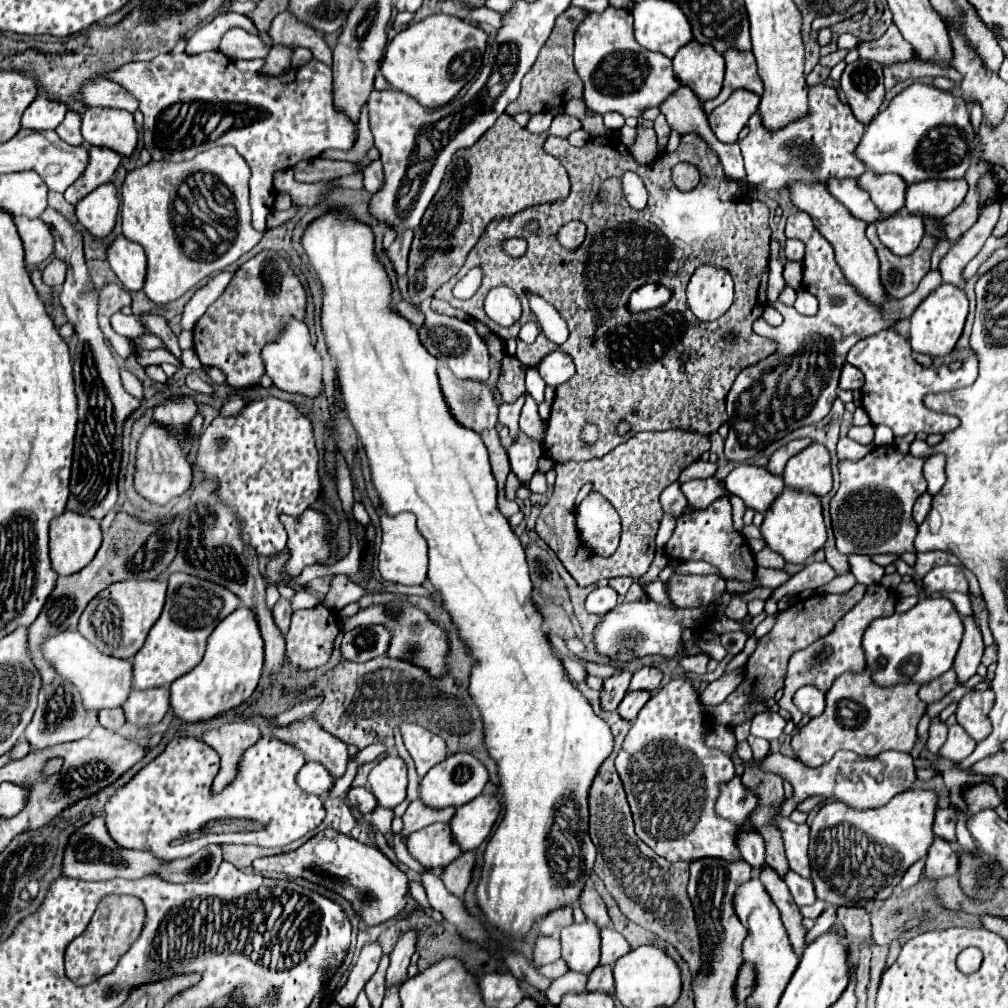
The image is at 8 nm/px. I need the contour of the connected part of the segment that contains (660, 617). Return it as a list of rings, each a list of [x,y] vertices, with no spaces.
[[[646,601],[642,605],[618,605],[614,611],[604,615],[602,623],[594,633],[596,651],[608,655],[612,661],[630,663],[648,657],[648,655],[662,655],[674,657],[680,651],[680,633],[684,627],[692,627],[694,619],[706,621],[706,607],[698,609],[668,609],[654,601]]]

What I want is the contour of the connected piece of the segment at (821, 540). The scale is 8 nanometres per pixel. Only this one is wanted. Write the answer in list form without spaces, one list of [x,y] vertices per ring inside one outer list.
[[[786,487],[782,495],[770,505],[770,509],[764,515],[760,531],[766,541],[766,547],[780,553],[786,559],[786,563],[794,565],[806,565],[808,557],[812,557],[818,549],[822,549],[828,537],[820,499],[810,491],[796,491],[790,487]]]

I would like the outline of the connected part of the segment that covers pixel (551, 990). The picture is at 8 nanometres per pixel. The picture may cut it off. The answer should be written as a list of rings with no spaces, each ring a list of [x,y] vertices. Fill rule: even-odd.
[[[568,971],[566,975],[562,975],[550,983],[546,997],[557,1006],[560,1003],[560,997],[564,997],[564,993],[578,993],[580,989],[584,989],[584,985],[586,985],[586,975]]]

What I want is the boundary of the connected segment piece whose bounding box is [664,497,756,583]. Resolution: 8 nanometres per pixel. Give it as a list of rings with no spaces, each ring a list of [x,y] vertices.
[[[718,497],[702,511],[684,513],[676,521],[676,529],[668,539],[664,553],[672,561],[706,561],[714,565],[726,581],[752,583],[756,563],[746,539],[732,527],[732,503],[728,497]]]

